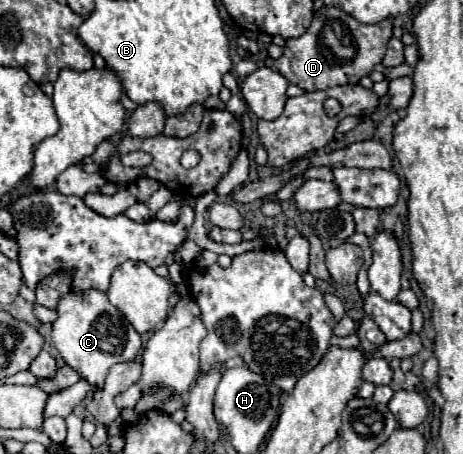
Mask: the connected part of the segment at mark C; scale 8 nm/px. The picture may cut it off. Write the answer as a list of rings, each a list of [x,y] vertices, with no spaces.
[[[70,291],[58,303],[58,319],[52,323],[52,341],[60,353],[60,357],[80,373],[88,383],[102,387],[108,375],[108,369],[116,363],[134,361],[142,349],[140,335],[136,329],[120,317],[120,311],[108,301],[102,291],[88,291],[86,295]]]

